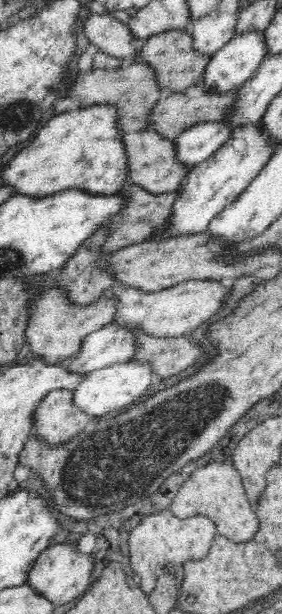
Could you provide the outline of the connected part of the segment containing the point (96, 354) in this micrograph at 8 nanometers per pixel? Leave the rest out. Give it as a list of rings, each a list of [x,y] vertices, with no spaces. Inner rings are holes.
[[[109,323],[106,327],[88,334],[80,351],[62,361],[69,372],[87,374],[119,362],[129,362],[136,351],[136,332]]]

